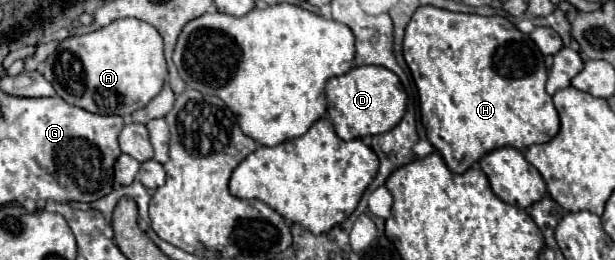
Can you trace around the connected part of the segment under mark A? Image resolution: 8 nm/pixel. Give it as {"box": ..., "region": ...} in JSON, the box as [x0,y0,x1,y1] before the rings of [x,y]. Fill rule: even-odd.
{"box":[43,19,167,115],"region":[[[117,19],[95,33],[61,41],[57,51],[47,57],[43,65],[43,75],[55,87],[57,95],[69,105],[99,115],[131,115],[133,111],[143,109],[153,97],[157,97],[165,83],[167,61],[163,55],[163,39],[159,31],[149,23],[143,23],[139,19]]]}

